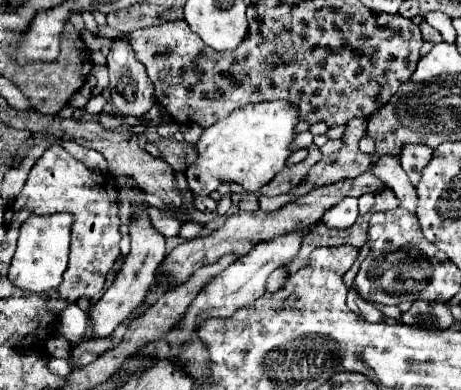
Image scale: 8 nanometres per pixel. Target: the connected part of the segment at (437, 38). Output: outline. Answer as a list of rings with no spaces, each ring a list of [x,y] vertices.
[[[421,20],[419,28],[421,28],[421,34],[423,34],[423,40],[425,40],[429,46],[435,46],[435,44],[439,44],[439,42],[443,40],[443,38],[441,38],[441,34],[439,34],[435,28],[427,26],[427,22],[425,22],[425,20]]]

